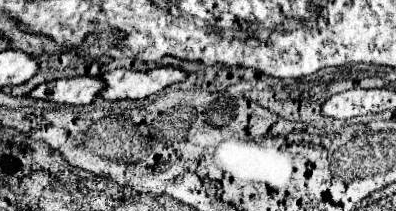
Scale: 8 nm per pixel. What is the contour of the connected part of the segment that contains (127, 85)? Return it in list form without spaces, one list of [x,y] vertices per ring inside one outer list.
[[[156,67],[150,71],[128,71],[116,69],[102,73],[100,79],[104,81],[104,89],[100,91],[100,99],[106,101],[120,101],[120,99],[146,99],[154,93],[160,93],[164,87],[184,81],[186,73],[176,67]]]

